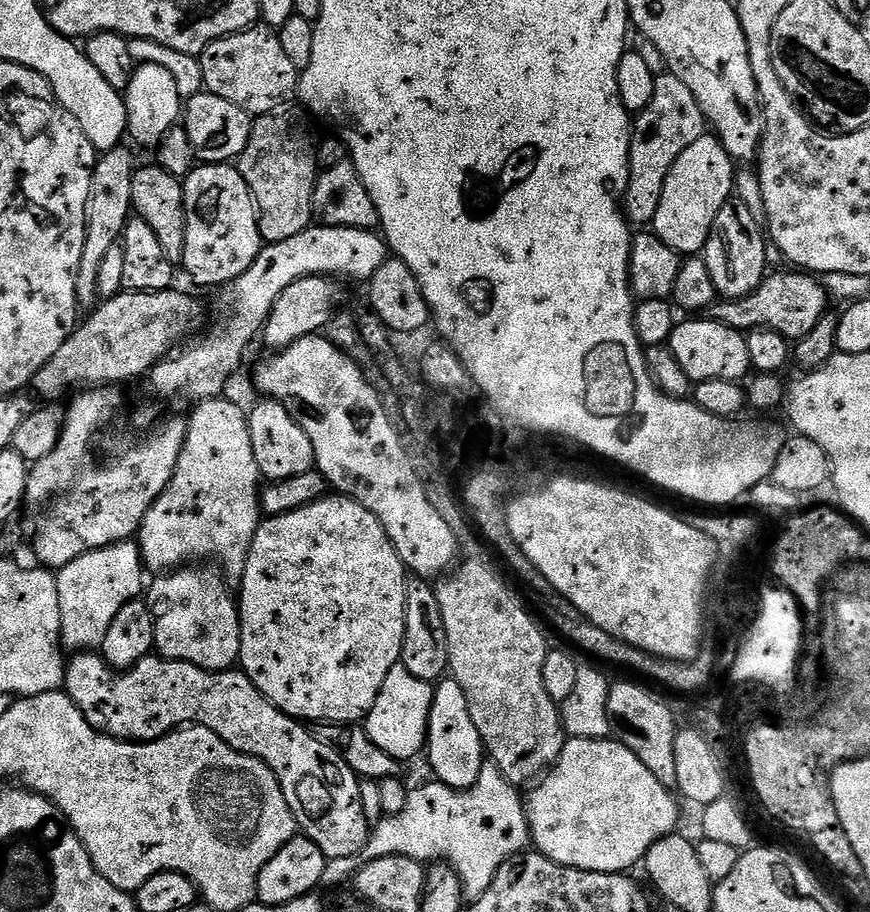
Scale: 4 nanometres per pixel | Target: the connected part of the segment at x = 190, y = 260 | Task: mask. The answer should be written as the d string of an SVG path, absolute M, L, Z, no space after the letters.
M228 162L218 164L201 163L193 167L183 181L184 209L186 210L186 238L182 268L196 284L215 289L237 280L242 273L250 270L254 258L258 258L262 247L260 227L256 221L256 204L252 201L252 191L246 186L239 167Z

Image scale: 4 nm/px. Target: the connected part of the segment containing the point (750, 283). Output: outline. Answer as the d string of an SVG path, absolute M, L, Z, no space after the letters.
M733 198L724 203L722 210L718 210L718 218L714 218L714 226L710 226L710 238L702 255L710 269L710 278L714 278L717 293L725 300L737 300L750 295L769 271L770 244L765 229L758 216L756 221L756 216L752 207L739 198Z

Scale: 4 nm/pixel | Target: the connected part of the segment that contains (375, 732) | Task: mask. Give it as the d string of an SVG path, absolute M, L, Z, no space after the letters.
M395 664L390 670L390 674L386 674L386 682L382 682L382 690L378 690L378 698L374 702L374 706L368 711L366 719L363 721L362 727L368 732L368 736L374 742L374 746L382 746L382 750L386 750L386 754L390 754L395 760L407 762L411 756L416 756L425 751L426 748L426 694L429 691L429 681L422 678L414 678L414 674L410 674L410 670L406 670L404 665Z

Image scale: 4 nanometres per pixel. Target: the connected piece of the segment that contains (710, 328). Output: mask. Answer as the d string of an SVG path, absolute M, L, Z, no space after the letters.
M704 318L681 319L672 332L670 347L674 350L674 358L678 358L682 370L686 370L686 374L693 382L702 380L743 381L743 376L747 377L752 368L750 350L746 350L747 335L725 324L719 324L717 320L700 319Z

